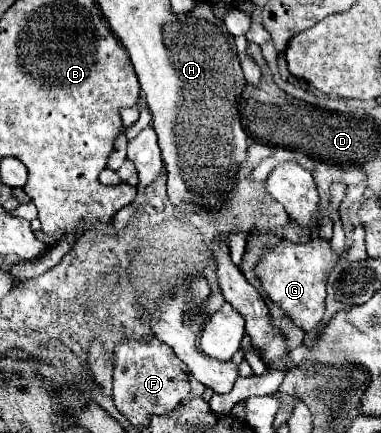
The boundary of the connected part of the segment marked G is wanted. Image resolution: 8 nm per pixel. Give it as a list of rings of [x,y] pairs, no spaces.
[[[321,237],[311,239],[309,243],[291,243],[281,241],[279,247],[273,251],[267,251],[261,257],[261,263],[257,265],[259,279],[263,283],[265,293],[273,303],[277,303],[297,327],[301,327],[305,333],[315,331],[323,319],[325,311],[325,283],[335,267],[339,257],[331,251],[329,241],[323,241]]]

